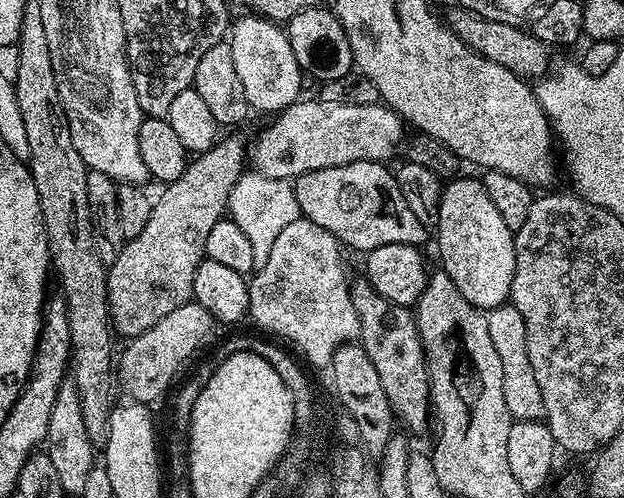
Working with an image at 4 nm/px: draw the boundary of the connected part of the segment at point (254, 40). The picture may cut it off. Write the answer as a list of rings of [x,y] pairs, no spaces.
[[[243,16],[247,18],[234,19],[229,30],[229,41],[233,52],[233,64],[237,67],[237,76],[241,79],[241,85],[245,88],[245,100],[252,111],[271,110],[278,112],[287,106],[292,106],[300,101],[303,90],[305,75],[301,67],[297,64],[297,56],[293,56],[293,48],[287,39],[286,29],[282,25],[276,24],[269,18],[258,16]]]

